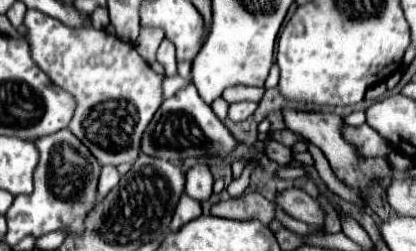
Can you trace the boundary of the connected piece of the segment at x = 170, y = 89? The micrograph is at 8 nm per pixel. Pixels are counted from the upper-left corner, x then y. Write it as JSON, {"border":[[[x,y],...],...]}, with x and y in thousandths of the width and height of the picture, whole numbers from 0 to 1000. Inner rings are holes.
{"border":[[[423,299],[423,307],[404,307],[399,323],[394,323],[394,339],[389,339],[389,355],[394,355],[394,386],[413,386],[423,363],[433,363],[438,347],[447,347],[452,339],[452,315],[438,315],[433,299]]]}

